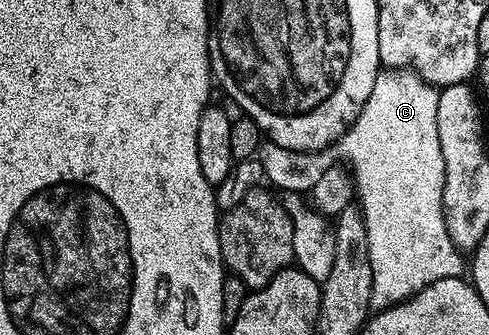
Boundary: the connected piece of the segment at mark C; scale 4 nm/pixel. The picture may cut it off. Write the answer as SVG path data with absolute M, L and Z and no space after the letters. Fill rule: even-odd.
M382 68L375 79L375 87L371 87L371 95L367 103L363 103L363 111L354 119L349 130L336 142L335 150L342 162L347 163L347 168L353 175L353 187L355 190L355 201L360 206L361 214L367 227L367 247L369 248L369 266L373 272L373 299L371 302L374 310L380 311L391 305L398 305L400 301L406 301L408 297L415 296L423 287L431 283L439 283L439 279L451 279L460 277L466 272L467 261L463 258L462 250L447 235L447 223L443 215L443 183L445 182L445 168L443 167L443 151L439 147L439 127L437 126L437 94L438 90L424 81L419 74L412 69L387 69Z

